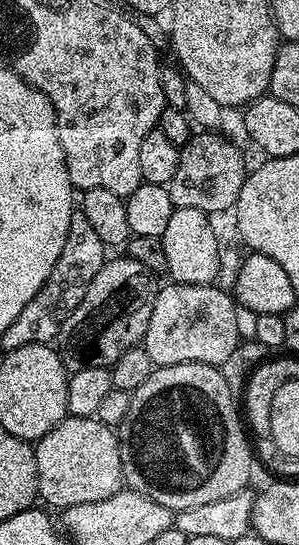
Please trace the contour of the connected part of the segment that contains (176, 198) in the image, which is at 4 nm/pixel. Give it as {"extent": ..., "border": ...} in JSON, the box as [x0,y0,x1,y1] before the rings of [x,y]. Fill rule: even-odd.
{"extent":[168,130,247,214],"border":[[[201,130],[181,148],[179,170],[168,184],[174,208],[194,208],[210,214],[225,212],[234,207],[239,190],[247,175],[242,149],[224,134],[213,130]]]}

